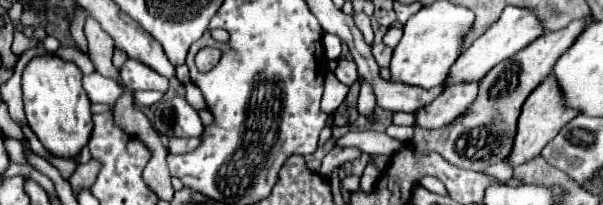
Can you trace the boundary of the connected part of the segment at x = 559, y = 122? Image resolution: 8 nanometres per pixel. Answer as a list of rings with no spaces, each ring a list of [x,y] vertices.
[[[548,75],[548,81],[542,81],[542,85],[538,85],[528,95],[528,101],[522,107],[522,115],[518,119],[518,135],[514,141],[514,151],[508,161],[512,165],[520,165],[520,163],[526,163],[532,157],[540,155],[540,151],[546,147],[546,143],[550,143],[560,133],[560,129],[576,115],[578,115],[578,109],[566,107],[566,101],[564,101],[564,95],[562,95],[562,89],[560,89],[556,77]]]

